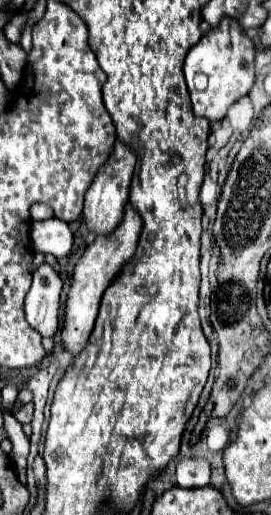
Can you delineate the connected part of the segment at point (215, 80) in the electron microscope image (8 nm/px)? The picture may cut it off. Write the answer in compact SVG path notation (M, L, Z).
M222 19L216 29L210 29L186 55L184 77L190 91L196 117L206 117L210 123L222 121L232 103L248 95L254 83L254 43L234 19Z

